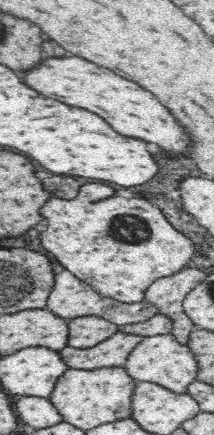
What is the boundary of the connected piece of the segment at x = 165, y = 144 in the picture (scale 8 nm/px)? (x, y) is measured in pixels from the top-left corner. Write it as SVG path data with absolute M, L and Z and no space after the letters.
M81 57L45 59L31 71L23 73L23 83L27 83L31 89L35 89L45 97L59 99L61 103L73 107L83 107L87 111L95 111L117 133L157 143L167 151L167 155L179 157L187 153L187 143L189 143L187 133L177 125L177 119L169 115L169 111L159 103L159 99L155 99L149 91L143 91L143 87L139 87L137 83L131 83L87 59Z

